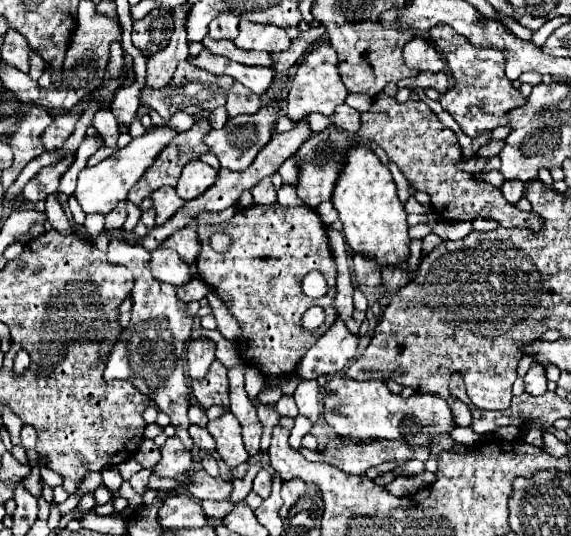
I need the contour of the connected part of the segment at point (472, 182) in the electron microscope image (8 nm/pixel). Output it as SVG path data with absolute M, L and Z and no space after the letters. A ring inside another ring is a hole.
M379 92L373 97L371 108L361 114L359 137L371 139L385 149L391 163L395 163L407 177L415 191L423 191L431 199L435 215L443 221L473 221L489 217L499 221L503 227L533 227L539 231L543 221L535 213L523 213L515 205L507 203L499 189L485 181L477 181L473 175L461 171L457 163L463 159L457 135L447 129L437 115L423 101L397 103L395 98Z

